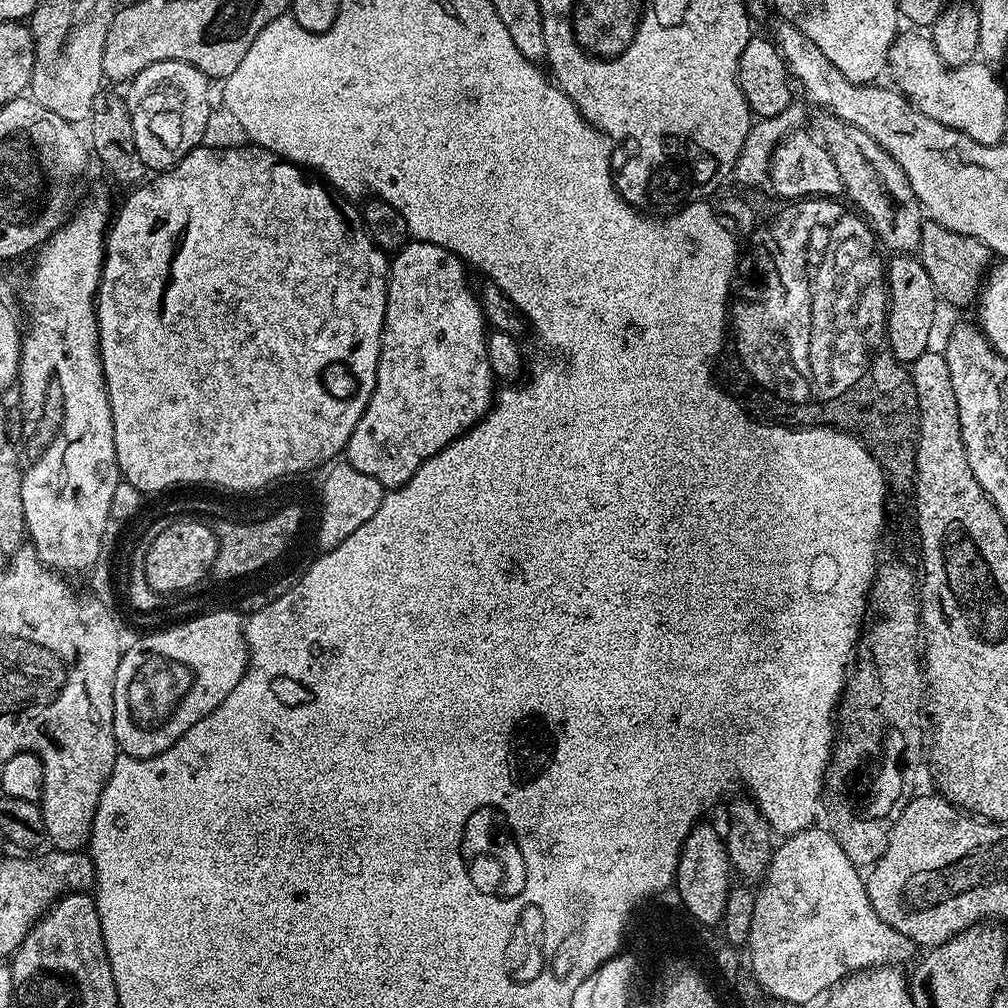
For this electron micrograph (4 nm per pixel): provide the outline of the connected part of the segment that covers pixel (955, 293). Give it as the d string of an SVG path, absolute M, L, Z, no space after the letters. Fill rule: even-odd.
M928 220L922 226L922 238L918 249L918 258L930 274L937 297L952 304L968 304L977 299L982 281L990 267L990 253L986 245L978 238L948 230L934 220Z

